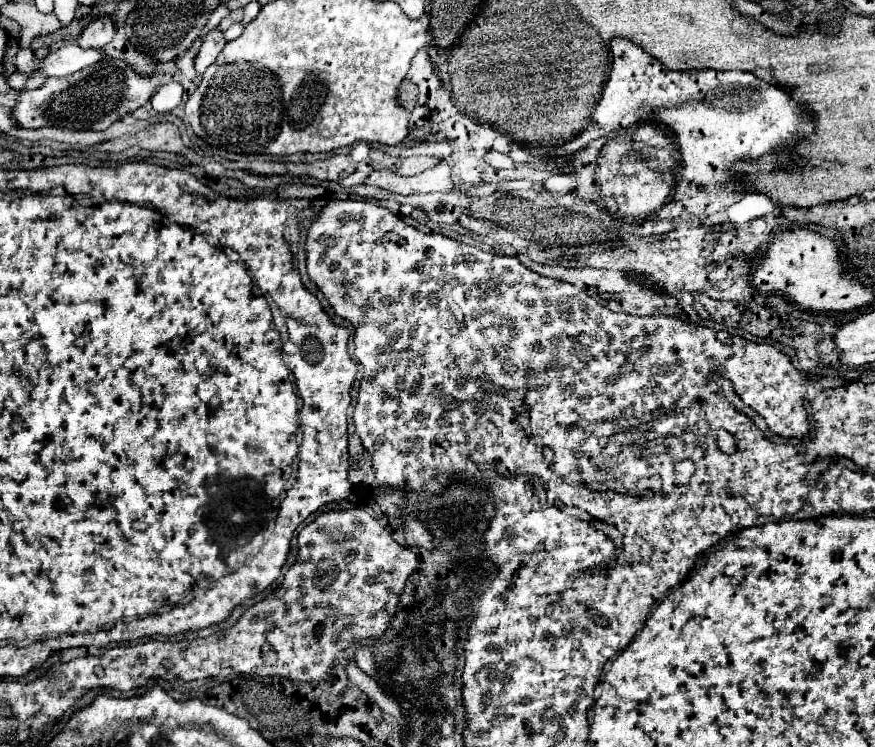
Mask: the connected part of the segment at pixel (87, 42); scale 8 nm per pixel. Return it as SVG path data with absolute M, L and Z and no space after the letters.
M111 16L95 18L83 28L83 34L79 36L77 44L81 48L103 48L107 46L115 36L115 24Z

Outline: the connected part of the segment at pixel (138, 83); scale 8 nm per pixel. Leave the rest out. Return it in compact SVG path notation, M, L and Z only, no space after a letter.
M103 58L101 62L83 68L65 78L47 78L37 90L21 90L13 116L21 128L75 128L75 130L107 130L113 122L143 106L161 86L161 72L141 76L121 60Z

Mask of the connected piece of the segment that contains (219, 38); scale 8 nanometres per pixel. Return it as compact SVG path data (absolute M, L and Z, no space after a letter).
M219 28L211 30L211 32L205 36L205 40L203 40L203 44L201 44L201 50L199 50L197 58L195 58L195 72L197 72L199 76L205 74L205 70L217 60L219 52L223 50L223 46L225 46L225 40L223 40L223 32L221 32Z

